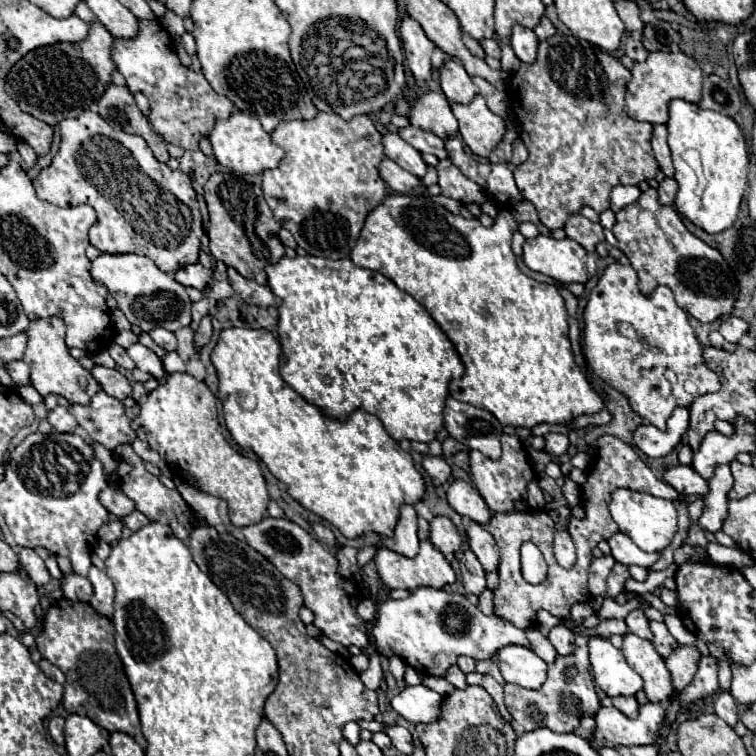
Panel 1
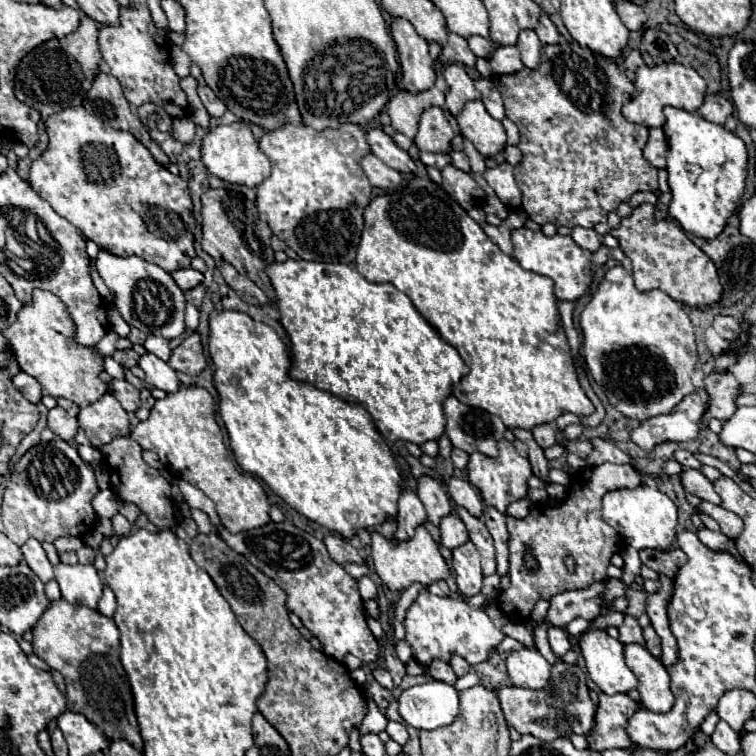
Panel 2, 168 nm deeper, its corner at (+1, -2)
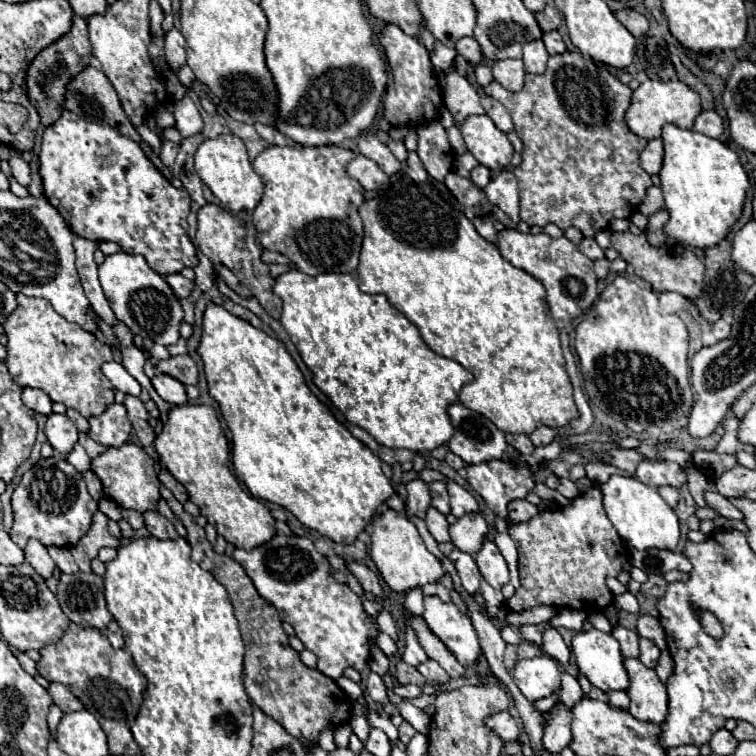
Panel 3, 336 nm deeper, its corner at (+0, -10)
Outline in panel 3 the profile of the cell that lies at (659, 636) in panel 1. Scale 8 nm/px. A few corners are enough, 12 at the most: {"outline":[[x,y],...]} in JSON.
{"outline":[[639,640],[639,660],[655,668],[659,648],[647,640]]}

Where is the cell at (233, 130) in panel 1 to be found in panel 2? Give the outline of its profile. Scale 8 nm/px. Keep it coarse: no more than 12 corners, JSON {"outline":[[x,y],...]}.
{"outline":[[220,124],[202,140],[210,174],[244,186],[270,176],[248,124]]}

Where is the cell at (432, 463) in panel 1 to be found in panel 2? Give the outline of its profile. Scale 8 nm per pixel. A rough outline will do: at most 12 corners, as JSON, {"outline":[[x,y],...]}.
{"outline":[[432,476],[418,478],[418,498],[438,526],[454,510],[446,486]]}

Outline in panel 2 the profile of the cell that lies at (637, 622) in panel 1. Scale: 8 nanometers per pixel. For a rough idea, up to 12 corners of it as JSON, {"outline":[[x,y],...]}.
{"outline":[[626,614],[620,630],[622,644],[644,644],[638,620]]}

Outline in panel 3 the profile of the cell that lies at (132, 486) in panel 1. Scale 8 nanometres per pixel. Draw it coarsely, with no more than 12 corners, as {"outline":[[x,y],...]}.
{"outline":[[141,446],[107,448],[91,470],[121,508],[155,510],[157,468]]}

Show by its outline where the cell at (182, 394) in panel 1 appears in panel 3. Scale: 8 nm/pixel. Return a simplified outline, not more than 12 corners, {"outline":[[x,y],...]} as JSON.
{"outline":[[211,406],[171,408],[155,448],[227,542],[277,534],[229,468]]}

